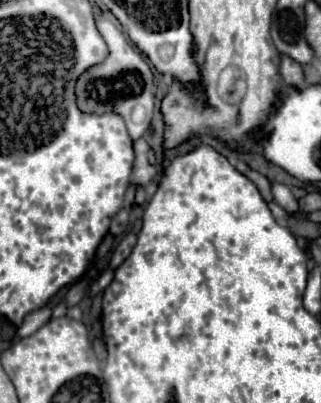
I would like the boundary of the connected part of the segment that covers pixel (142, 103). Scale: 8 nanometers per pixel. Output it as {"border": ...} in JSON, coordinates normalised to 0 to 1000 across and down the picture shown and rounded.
{"border":[[[336,47],[299,52],[312,87],[324,92],[336,112],[336,136],[318,156],[274,166],[237,201],[237,256],[243,270],[287,285],[324,285],[324,280],[368,280],[393,315],[411,350],[442,340],[442,330],[461,320],[474,275],[480,275],[480,186],[467,161],[442,146],[436,132],[411,122],[411,112],[393,102],[386,82]]]}

